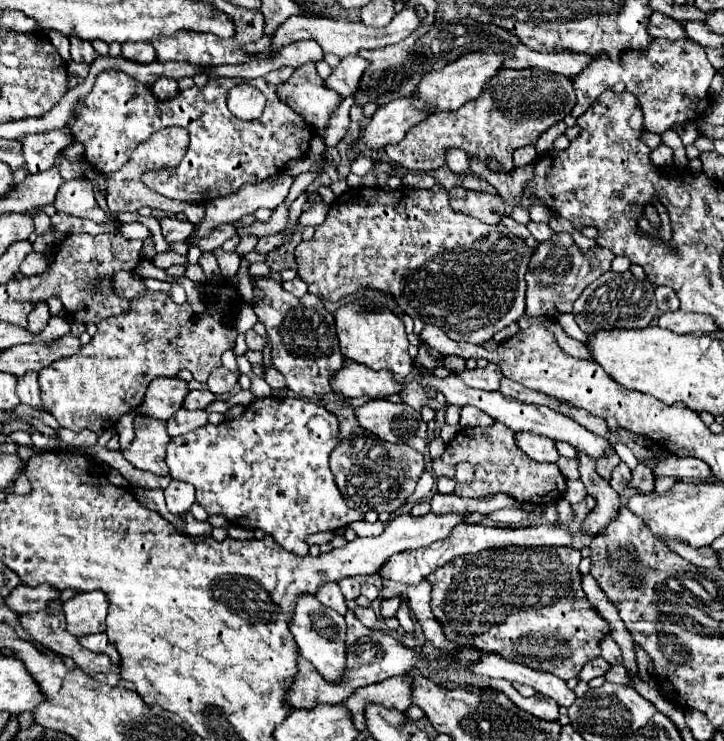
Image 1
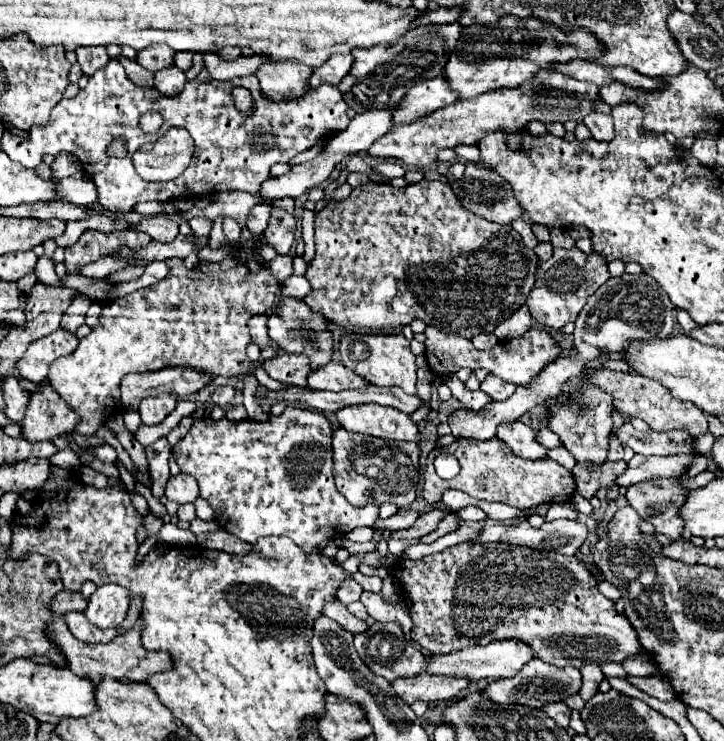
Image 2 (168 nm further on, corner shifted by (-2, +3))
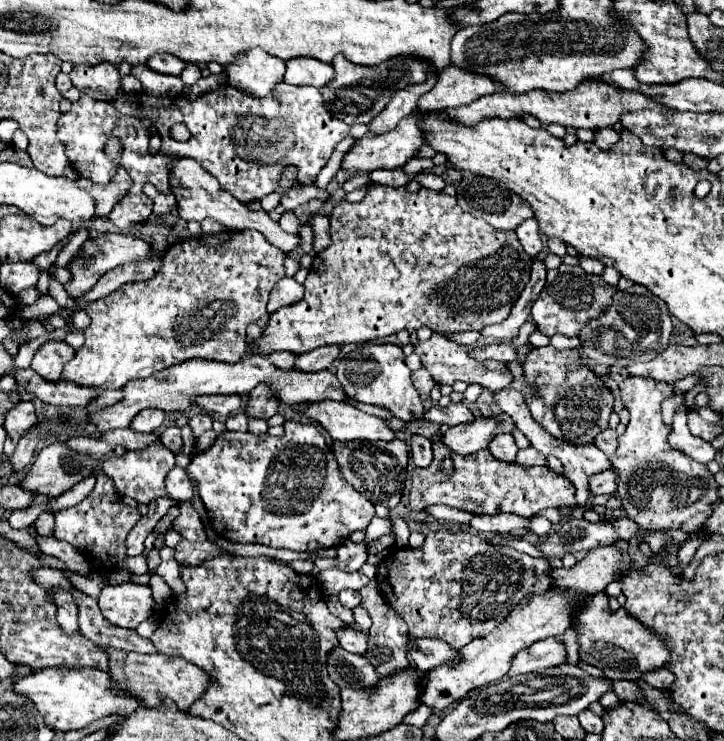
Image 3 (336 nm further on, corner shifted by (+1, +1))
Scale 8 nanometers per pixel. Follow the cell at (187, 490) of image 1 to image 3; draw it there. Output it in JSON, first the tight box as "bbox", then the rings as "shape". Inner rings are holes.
{"bbox":[166,466,194,500],"shape":[[[178,466],[166,476],[166,490],[168,490],[170,498],[174,498],[174,500],[192,500],[194,498],[194,488],[188,480],[188,474],[184,468],[178,468]]]}

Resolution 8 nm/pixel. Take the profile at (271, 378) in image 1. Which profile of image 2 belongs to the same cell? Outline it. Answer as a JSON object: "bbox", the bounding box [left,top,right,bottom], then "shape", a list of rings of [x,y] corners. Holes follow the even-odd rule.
{"bbox":[263,354,311,386],"shape":[[[279,354],[271,360],[265,360],[263,368],[273,380],[289,382],[289,384],[295,384],[295,386],[305,386],[307,376],[311,372],[307,358],[295,356],[295,354]]]}

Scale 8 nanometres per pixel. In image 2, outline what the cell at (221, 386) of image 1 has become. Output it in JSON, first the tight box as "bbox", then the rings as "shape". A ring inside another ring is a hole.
{"bbox":[211,386,235,406],"shape":[[[217,386],[211,394],[211,402],[219,404],[219,406],[225,406],[225,404],[231,404],[235,398],[235,388],[233,386]]]}

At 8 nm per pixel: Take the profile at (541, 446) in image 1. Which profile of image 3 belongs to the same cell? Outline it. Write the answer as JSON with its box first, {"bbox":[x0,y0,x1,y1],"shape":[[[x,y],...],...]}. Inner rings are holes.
{"bbox":[488,434,518,462],"shape":[[[498,434],[492,438],[492,442],[488,444],[488,452],[496,458],[496,460],[502,460],[502,462],[512,462],[516,452],[518,452],[518,446],[512,438],[512,434]]]}

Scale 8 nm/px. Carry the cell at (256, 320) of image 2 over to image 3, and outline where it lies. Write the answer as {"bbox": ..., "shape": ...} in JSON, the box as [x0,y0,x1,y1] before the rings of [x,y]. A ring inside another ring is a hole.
{"bbox":[268,352,296,370],"shape":[[[280,352],[280,354],[270,354],[268,356],[278,368],[284,368],[284,370],[292,370],[292,368],[296,368],[296,364],[294,364],[294,354],[288,354],[288,352]]]}

